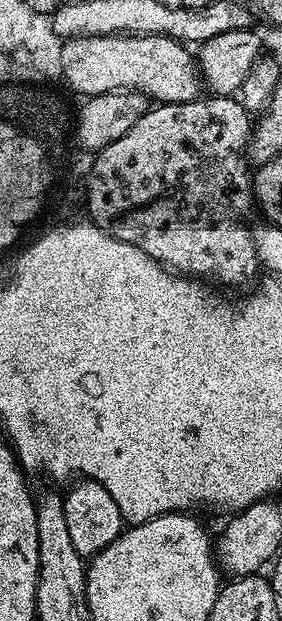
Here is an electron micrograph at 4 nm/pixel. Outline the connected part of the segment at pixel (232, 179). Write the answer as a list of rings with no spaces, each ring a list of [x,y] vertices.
[[[240,100],[204,101],[170,102],[168,104],[172,110],[176,110],[176,126],[152,126],[152,122],[148,122],[148,126],[144,126],[144,122],[139,119],[138,124],[134,124],[134,128],[130,128],[130,132],[126,132],[126,136],[118,136],[118,140],[114,140],[114,144],[109,145],[112,150],[124,150],[124,154],[120,154],[120,166],[124,166],[124,182],[120,182],[120,194],[124,194],[124,234],[120,234],[118,240],[142,248],[142,252],[149,254],[154,261],[173,271],[183,272],[188,276],[203,276],[205,279],[216,277],[224,286],[244,286],[255,276],[256,270],[258,271],[252,226],[249,223],[244,223],[252,206],[254,210],[254,174],[251,169],[248,171],[250,159],[246,153],[254,126],[250,121],[249,111],[245,109]]]

